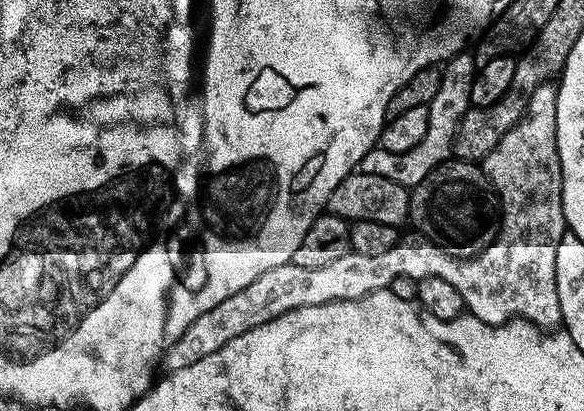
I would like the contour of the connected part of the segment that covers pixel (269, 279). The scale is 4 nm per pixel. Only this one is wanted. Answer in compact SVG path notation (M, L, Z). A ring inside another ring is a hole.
M545 82L535 90L533 97L529 97L529 105L517 121L517 125L509 133L505 133L505 137L501 137L498 145L481 160L481 166L499 197L501 218L497 237L480 255L474 255L471 259L458 259L445 253L445 249L441 249L424 235L410 233L411 235L404 234L399 243L393 245L393 249L381 253L378 257L361 257L361 253L351 251L345 257L340 257L338 261L332 261L330 265L325 265L321 269L305 269L304 266L297 266L294 261L269 269L268 272L261 273L261 276L245 289L241 289L228 300L221 301L216 308L209 309L197 317L167 352L165 363L168 363L168 368L175 370L193 365L210 353L217 352L221 346L233 341L234 337L239 337L258 325L267 324L281 313L309 305L360 299L374 291L390 288L396 277L413 277L418 280L425 277L442 277L444 281L449 281L449 285L457 288L457 293L461 293L464 308L486 323L507 323L510 319L525 319L529 323L534 323L536 327L558 328L563 318L561 301L557 301L557 245L563 236L565 224L563 178L561 161L557 153L557 87L554 82Z

